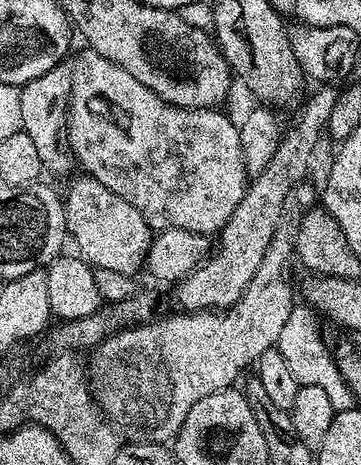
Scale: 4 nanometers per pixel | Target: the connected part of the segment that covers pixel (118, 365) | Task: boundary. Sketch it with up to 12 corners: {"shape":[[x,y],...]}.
{"shape":[[290,189],[233,307],[109,334],[90,386],[125,440],[171,444],[186,413],[276,346],[294,306]]}

